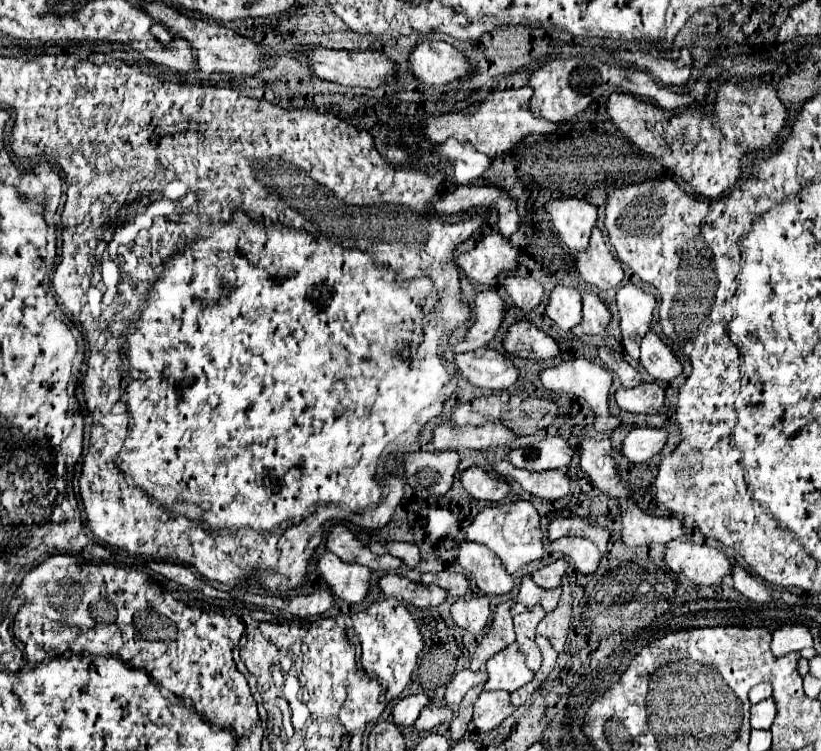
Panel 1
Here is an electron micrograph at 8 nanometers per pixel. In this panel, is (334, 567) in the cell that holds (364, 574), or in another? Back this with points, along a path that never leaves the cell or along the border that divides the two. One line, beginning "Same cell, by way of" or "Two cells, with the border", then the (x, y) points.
Same cell, by way of (347, 569)

